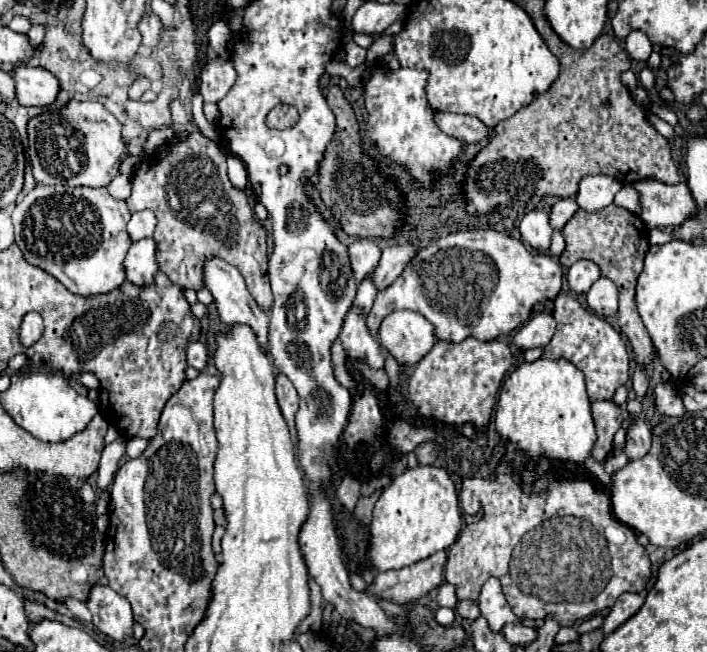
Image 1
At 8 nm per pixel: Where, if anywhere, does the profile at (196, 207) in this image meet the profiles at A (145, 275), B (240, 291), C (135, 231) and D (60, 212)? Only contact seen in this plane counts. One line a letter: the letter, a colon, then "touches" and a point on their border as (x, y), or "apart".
A: touches (156, 253)
B: touches (239, 273)
C: touches (153, 213)
D: touches (127, 207)

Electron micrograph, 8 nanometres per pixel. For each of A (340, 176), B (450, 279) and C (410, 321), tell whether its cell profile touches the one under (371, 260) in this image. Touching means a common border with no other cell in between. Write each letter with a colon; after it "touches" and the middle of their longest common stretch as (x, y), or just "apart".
A: touches (371, 237)
B: apart
C: apart

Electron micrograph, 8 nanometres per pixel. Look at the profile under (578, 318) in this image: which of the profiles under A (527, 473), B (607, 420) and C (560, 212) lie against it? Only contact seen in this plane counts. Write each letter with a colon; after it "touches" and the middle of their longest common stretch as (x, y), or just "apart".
A: touches (575, 367)
B: touches (601, 400)
C: apart

